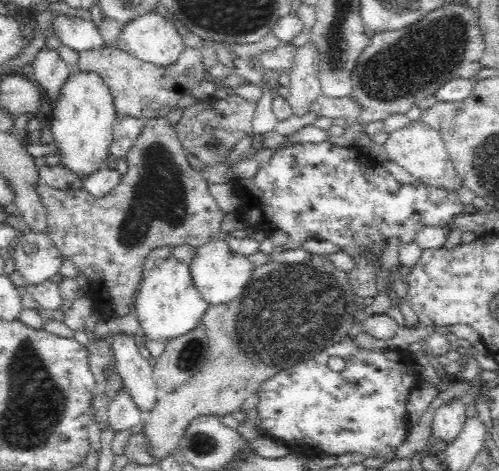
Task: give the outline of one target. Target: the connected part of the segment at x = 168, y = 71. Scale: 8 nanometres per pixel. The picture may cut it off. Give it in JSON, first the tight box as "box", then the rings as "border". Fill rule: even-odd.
{"box":[79,46,208,118],"border":[[[112,46],[100,51],[86,50],[80,53],[79,69],[97,72],[109,86],[113,94],[117,118],[135,116],[144,118],[165,117],[170,110],[177,108],[183,97],[192,97],[194,89],[205,79],[208,67],[194,47],[185,46],[176,62],[168,66],[144,62],[133,55]]]}

